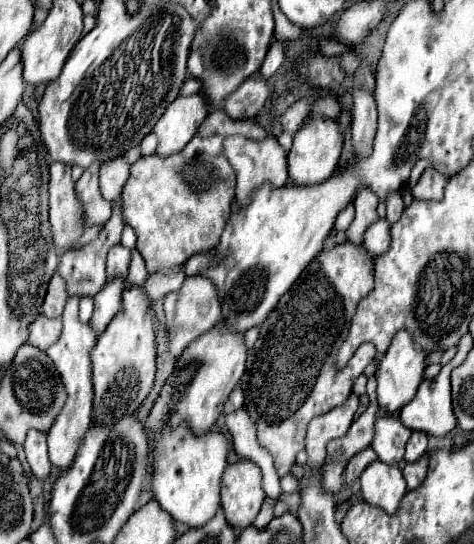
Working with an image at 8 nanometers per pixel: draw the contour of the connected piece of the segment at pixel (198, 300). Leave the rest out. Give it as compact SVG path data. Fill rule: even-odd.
M194 275L194 279L186 279L180 291L172 291L164 299L164 313L166 313L166 329L168 329L168 349L172 357L180 357L182 351L202 333L210 331L222 321L218 293L214 283L208 277Z

